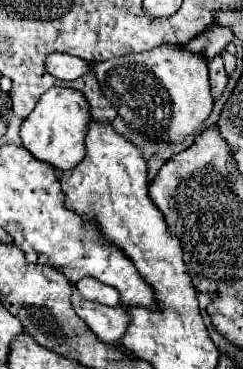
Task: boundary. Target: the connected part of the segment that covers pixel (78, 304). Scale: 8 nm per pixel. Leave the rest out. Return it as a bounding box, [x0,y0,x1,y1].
[71,289,129,343]

